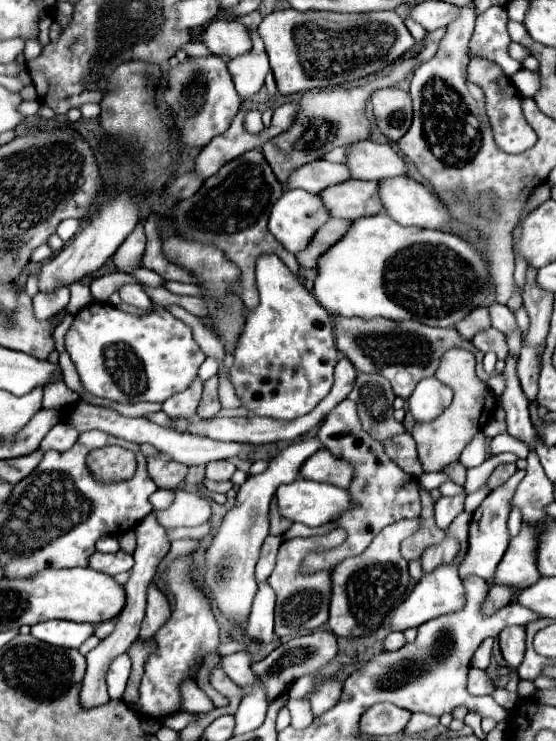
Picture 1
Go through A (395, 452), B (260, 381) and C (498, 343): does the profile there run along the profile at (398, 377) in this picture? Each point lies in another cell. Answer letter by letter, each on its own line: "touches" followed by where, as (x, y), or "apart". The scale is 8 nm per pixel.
A: apart
B: touches (334, 337)
C: touches (477, 348)

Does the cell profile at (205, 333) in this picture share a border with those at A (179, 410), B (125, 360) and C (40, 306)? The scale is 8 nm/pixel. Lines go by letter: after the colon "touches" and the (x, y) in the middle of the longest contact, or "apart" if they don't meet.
A: apart
B: touches (192, 330)
C: apart

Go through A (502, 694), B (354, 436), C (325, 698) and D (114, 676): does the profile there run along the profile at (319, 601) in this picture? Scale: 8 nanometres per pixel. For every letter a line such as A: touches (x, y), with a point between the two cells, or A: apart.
A: apart
B: touches (324, 550)
C: apart
D: apart

